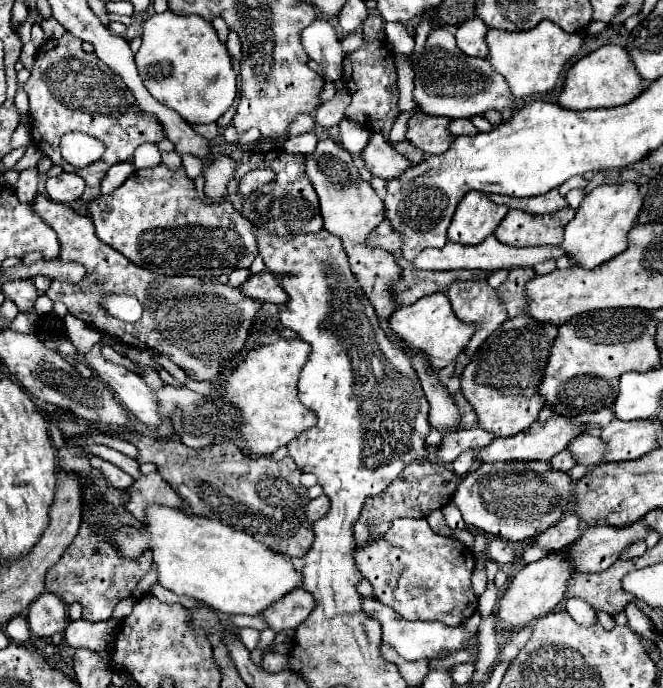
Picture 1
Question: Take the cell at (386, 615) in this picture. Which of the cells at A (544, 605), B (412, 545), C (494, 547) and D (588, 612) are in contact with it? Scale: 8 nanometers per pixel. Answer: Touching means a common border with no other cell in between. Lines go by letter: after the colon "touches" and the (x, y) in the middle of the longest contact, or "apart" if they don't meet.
A: apart
B: touches (414, 619)
C: apart
D: apart

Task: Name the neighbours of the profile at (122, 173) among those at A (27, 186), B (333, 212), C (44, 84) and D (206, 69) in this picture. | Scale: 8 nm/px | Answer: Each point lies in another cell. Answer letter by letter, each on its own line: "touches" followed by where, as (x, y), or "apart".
A: apart
B: apart
C: touches (107, 170)
D: apart

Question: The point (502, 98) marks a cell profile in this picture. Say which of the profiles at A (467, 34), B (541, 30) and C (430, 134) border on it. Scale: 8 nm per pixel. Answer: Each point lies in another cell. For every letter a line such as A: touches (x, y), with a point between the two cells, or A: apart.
A: touches (463, 52)
B: touches (503, 79)
C: touches (435, 116)

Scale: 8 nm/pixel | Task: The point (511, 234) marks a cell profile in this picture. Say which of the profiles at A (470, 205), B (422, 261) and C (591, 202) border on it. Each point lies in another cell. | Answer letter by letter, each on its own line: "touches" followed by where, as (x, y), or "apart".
A: touches (500, 222)
B: touches (521, 246)
C: touches (564, 228)

